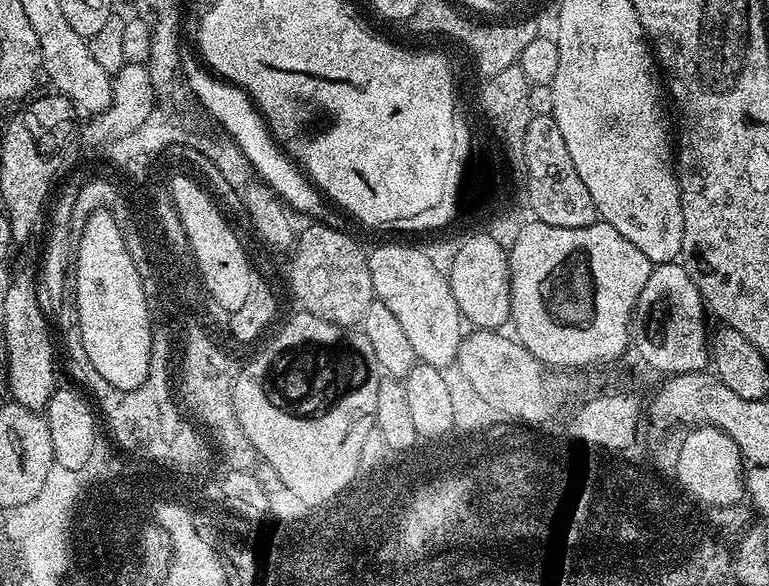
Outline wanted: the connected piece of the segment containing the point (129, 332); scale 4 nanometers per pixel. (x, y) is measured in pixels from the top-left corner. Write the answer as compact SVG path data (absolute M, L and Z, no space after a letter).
M109 211L91 213L82 230L74 259L74 284L82 346L94 370L110 382L110 386L132 392L148 380L152 361L152 320L143 294L142 279L124 241L119 222Z

